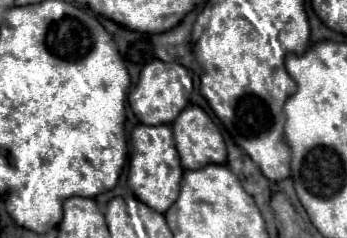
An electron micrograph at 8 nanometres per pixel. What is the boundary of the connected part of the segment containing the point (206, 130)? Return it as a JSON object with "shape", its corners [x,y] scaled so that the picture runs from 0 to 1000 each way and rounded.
{"shape":[[[542,441],[496,517],[496,559],[530,710],[651,685],[651,609],[634,542],[582,450]]]}

